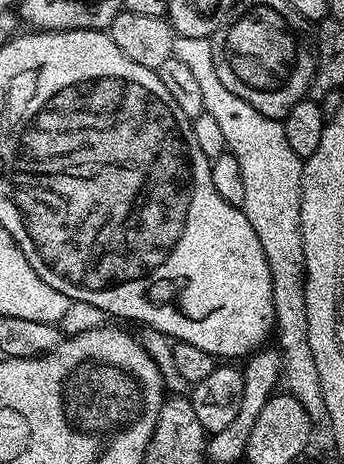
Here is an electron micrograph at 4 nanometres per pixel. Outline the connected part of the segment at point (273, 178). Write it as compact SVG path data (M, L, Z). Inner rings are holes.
M177 35L172 54L195 74L202 89L204 114L214 117L215 123L222 128L228 150L234 157L238 157L238 166L242 168L242 182L246 189L246 201L242 210L250 225L254 225L254 233L258 233L258 242L262 245L262 253L266 253L266 265L270 265L270 281L274 285L275 330L278 335L280 331L278 350L283 390L292 395L294 401L302 405L302 409L306 409L313 425L327 424L326 397L322 397L322 381L318 381L318 365L310 350L306 321L306 257L300 232L303 162L298 153L290 149L290 141L286 141L286 129L281 120L258 113L250 101L234 97L234 93L222 85L218 69L214 69L211 38Z

